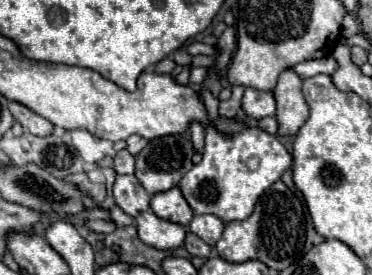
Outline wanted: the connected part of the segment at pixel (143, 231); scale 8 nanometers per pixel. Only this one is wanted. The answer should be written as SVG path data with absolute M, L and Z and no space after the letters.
M152 211L140 213L140 217L136 217L136 225L138 225L138 237L154 249L172 251L184 245L186 229L178 223L156 217Z

